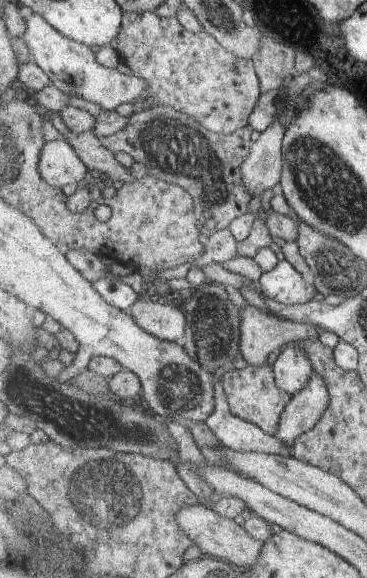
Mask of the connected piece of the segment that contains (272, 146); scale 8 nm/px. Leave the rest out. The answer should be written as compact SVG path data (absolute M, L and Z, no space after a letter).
M283 115L253 140L251 151L242 165L243 183L253 197L267 189L278 190L284 167L283 143L286 125Z

